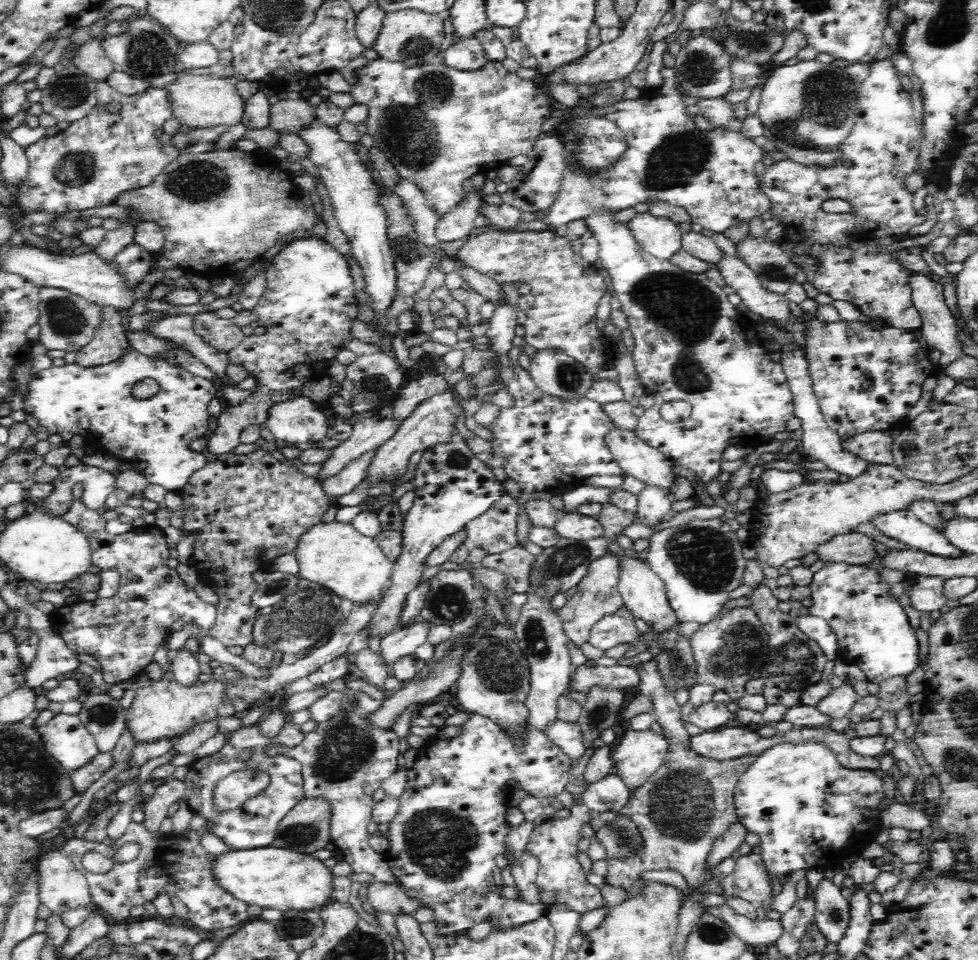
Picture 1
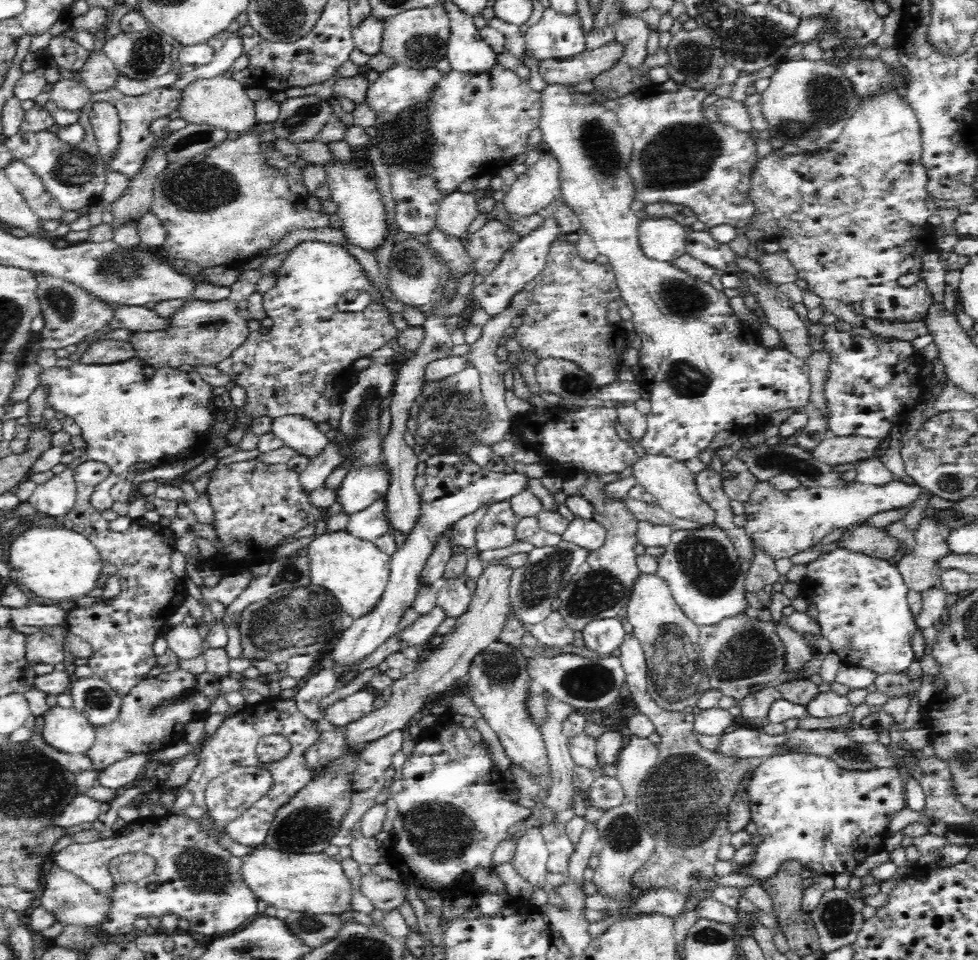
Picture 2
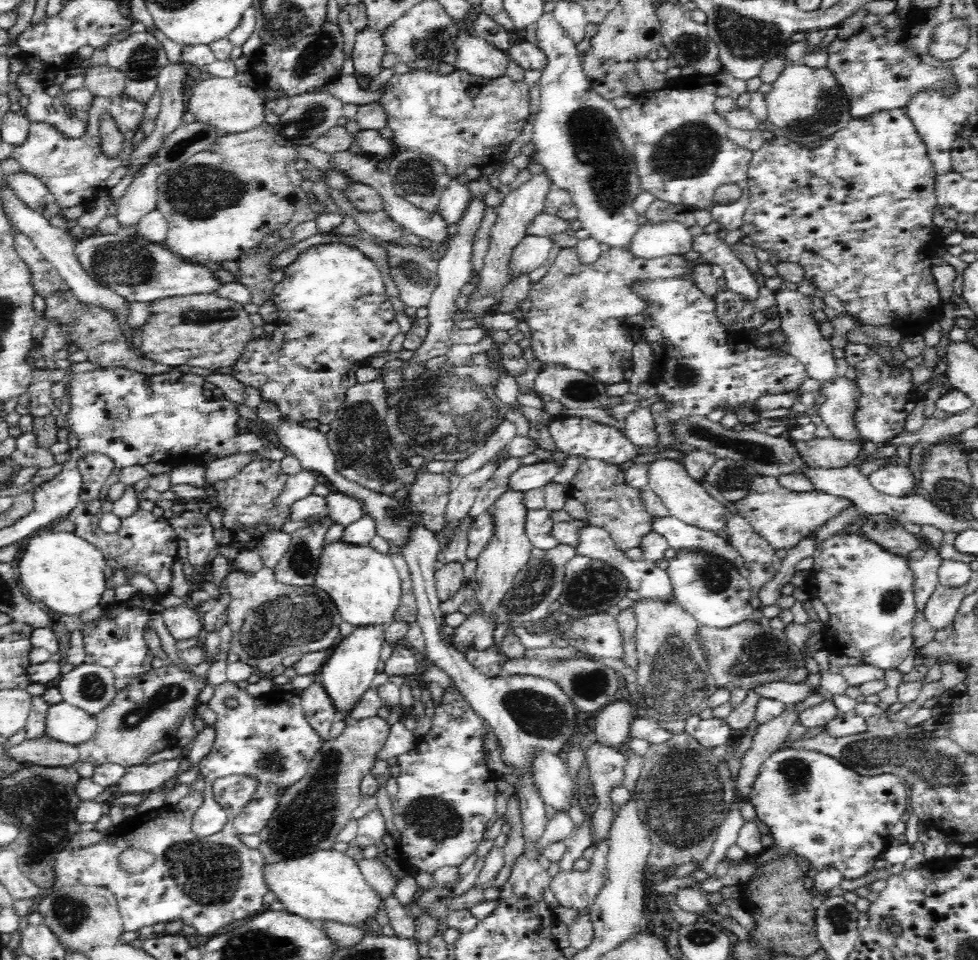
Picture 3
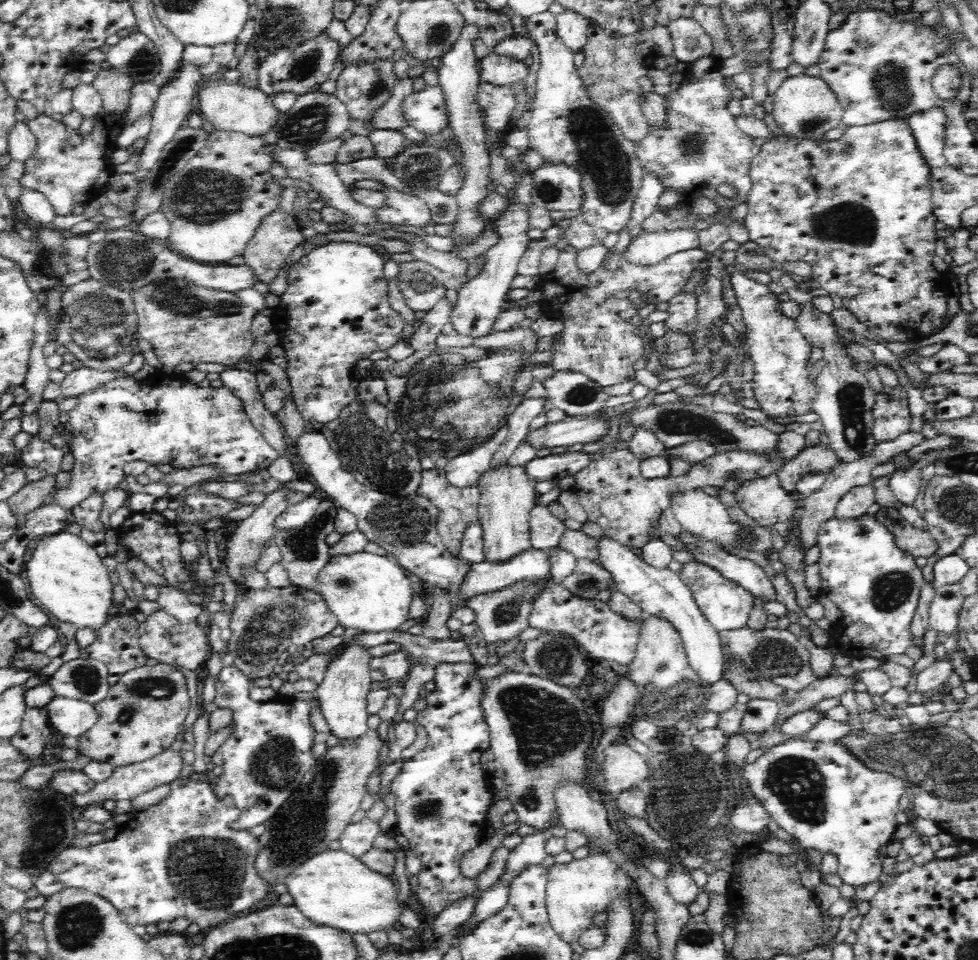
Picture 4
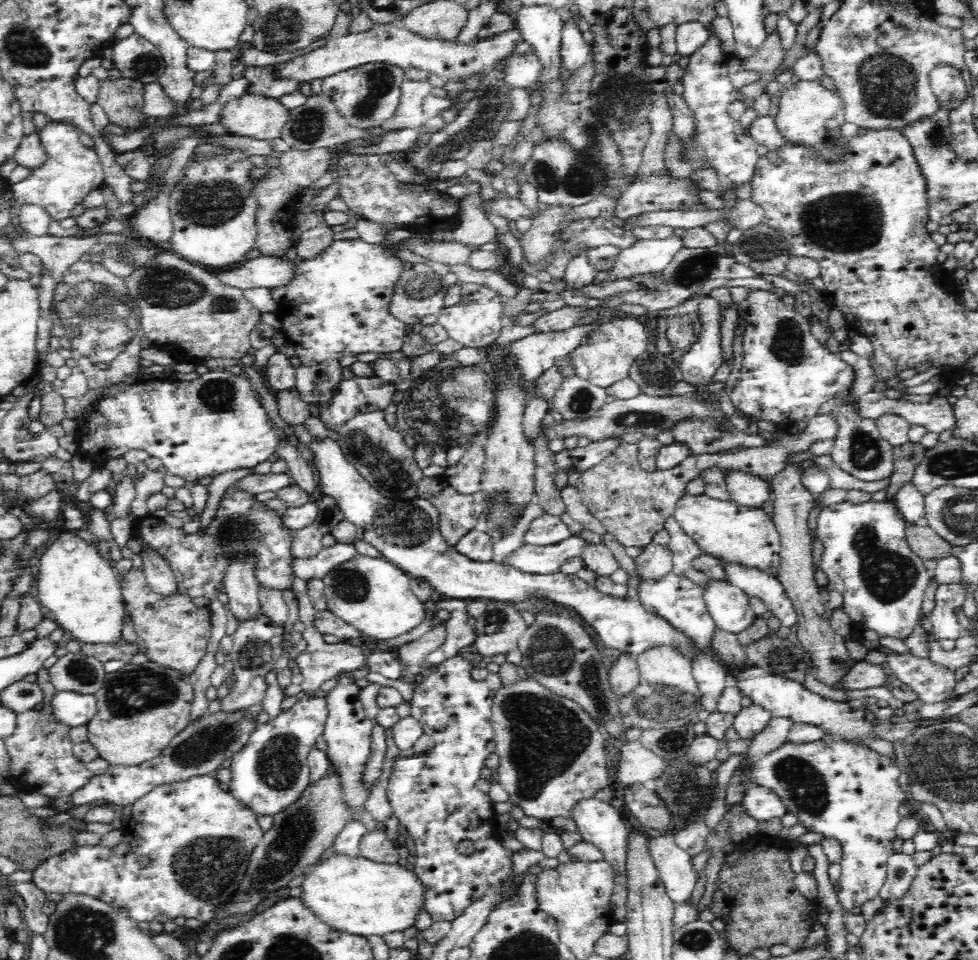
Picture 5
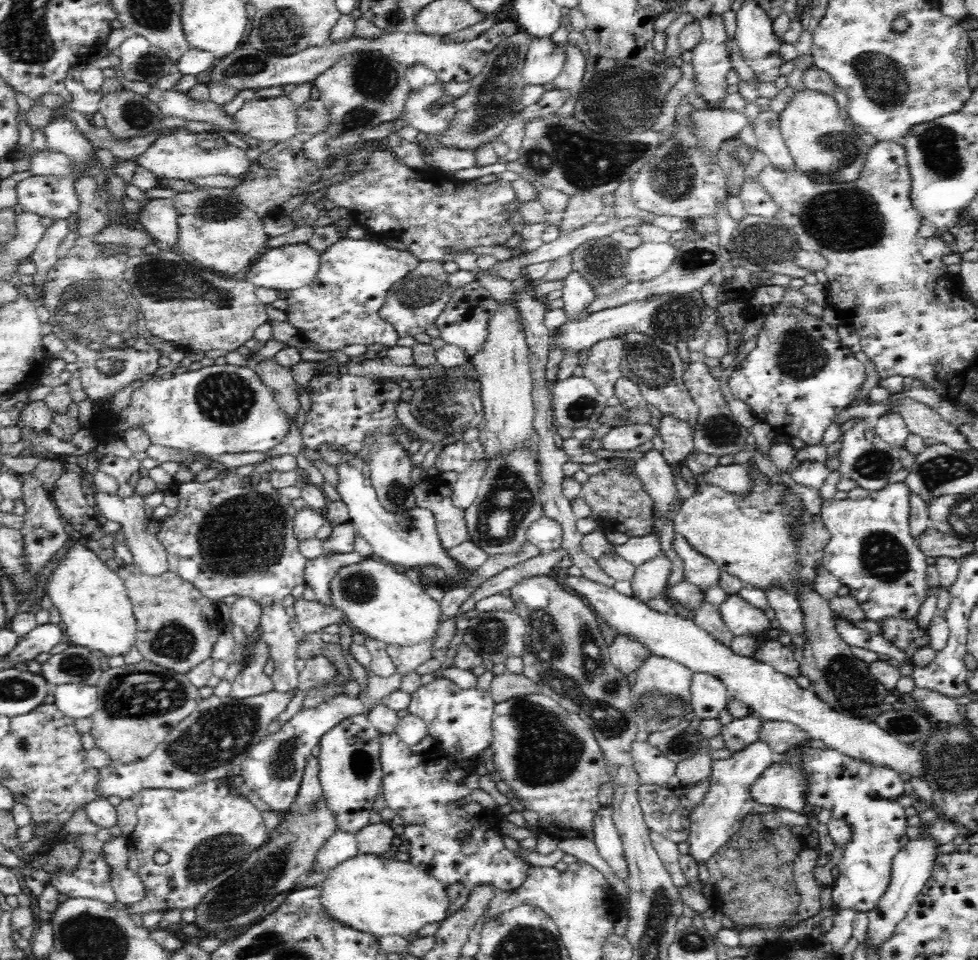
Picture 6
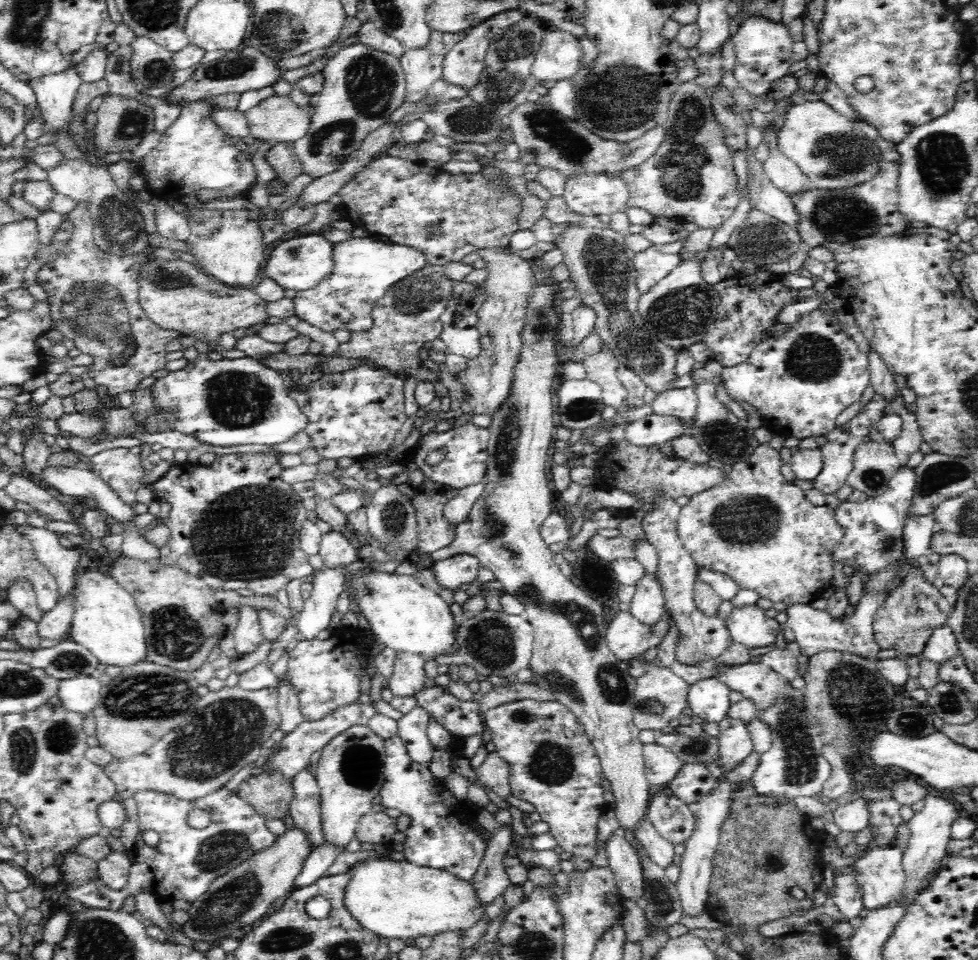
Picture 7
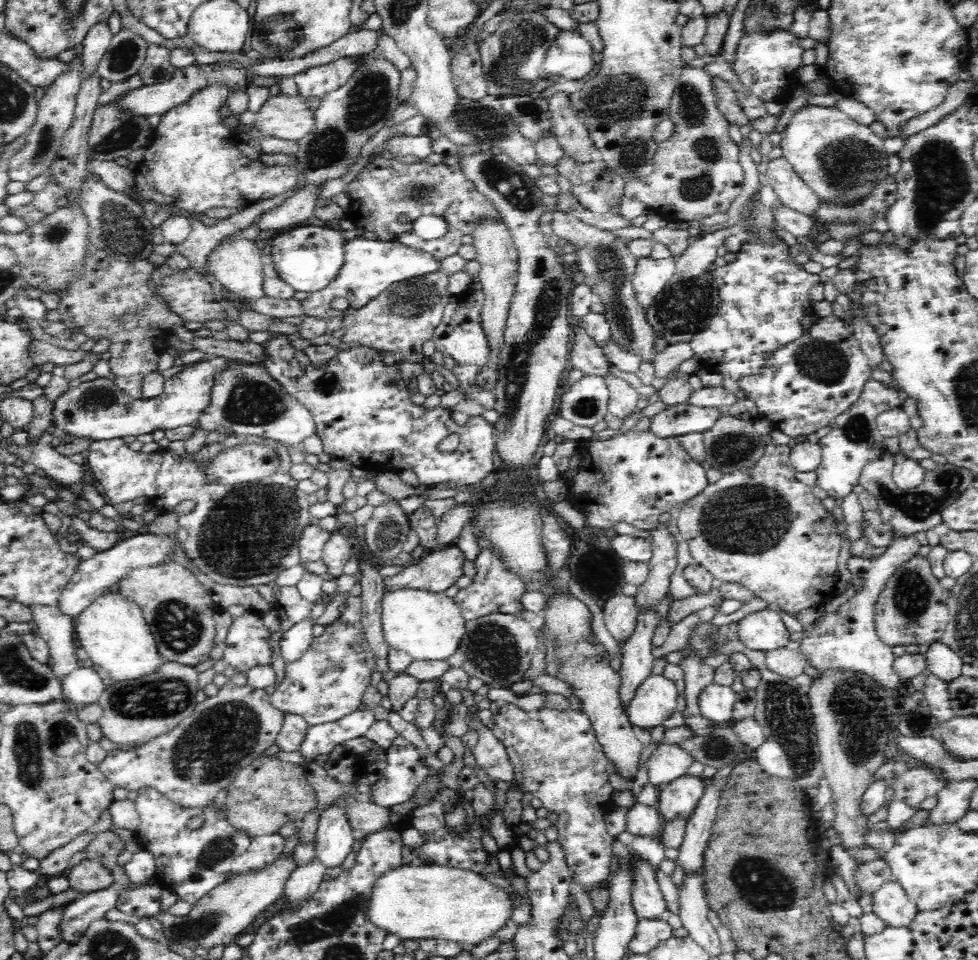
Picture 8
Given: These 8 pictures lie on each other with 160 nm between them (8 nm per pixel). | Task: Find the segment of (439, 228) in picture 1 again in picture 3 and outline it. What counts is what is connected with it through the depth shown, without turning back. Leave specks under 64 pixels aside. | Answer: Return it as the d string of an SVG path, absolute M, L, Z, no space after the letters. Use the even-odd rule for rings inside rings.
M458 179L451 180L440 197L436 212L442 215L448 225L458 225L470 197L470 190L466 183Z

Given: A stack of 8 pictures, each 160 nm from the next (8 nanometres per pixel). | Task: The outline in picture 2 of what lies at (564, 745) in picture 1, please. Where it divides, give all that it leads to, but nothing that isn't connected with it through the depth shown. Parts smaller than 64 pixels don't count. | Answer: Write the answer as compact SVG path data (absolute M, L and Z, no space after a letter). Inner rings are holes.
M585 732L567 740L572 760L578 766L593 770L598 776L606 774L615 776L612 766L600 765L596 757L596 741L597 739Z

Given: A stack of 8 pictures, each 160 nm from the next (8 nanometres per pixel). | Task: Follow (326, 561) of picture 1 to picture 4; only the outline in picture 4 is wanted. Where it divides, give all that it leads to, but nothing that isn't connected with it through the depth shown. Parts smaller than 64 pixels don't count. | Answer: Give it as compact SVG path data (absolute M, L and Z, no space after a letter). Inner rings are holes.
M360 551L354 554L336 554L329 558L317 577L317 590L327 602L328 610L344 629L356 628L361 632L392 632L398 630L408 620L408 609L412 602L414 588L405 570L393 558Z

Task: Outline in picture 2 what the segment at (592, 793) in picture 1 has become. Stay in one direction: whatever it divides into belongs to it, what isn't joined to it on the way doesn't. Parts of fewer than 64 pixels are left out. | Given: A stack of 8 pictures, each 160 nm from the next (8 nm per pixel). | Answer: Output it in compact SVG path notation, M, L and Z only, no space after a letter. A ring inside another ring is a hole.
M616 775L597 776L587 792L590 804L606 811L623 805L625 799L623 786Z

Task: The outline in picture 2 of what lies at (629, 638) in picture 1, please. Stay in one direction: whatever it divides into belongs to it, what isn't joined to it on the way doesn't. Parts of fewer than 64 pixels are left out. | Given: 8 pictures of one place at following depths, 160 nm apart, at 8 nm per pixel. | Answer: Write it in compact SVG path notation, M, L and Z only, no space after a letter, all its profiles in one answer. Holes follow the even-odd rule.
M618 618L593 620L581 630L584 648L608 656L623 643L626 632Z

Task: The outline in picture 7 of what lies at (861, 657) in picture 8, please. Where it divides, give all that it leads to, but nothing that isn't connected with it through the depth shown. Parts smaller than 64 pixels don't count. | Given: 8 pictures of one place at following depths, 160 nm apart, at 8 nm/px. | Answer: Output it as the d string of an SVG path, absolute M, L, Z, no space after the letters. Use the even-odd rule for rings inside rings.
M916 516L908 518L904 530L903 530L903 546L906 547L906 558L902 561L912 559L912 561L918 560L920 556L930 553L930 544L932 535L934 532L934 524L936 521L933 517L928 516ZM885 569L881 575L880 581L873 583L872 592L870 594L864 593L858 604L851 607L846 612L845 617L832 617L830 613L824 610L817 610L810 607L810 604L792 604L786 608L788 614L787 625L794 631L795 641L800 647L800 652L804 656L816 654L822 647L828 647L831 650L851 651L852 654L860 655L862 658L870 660L879 660L878 652L883 648L877 644L873 632L873 618L876 614L882 600L880 600L879 590L886 586L888 580L894 578L894 569Z

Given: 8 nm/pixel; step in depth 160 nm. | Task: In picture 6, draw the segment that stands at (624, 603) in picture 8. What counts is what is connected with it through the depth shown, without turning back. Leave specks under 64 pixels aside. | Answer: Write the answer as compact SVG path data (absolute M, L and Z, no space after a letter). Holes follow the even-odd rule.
M626 636L614 638L609 646L609 657L612 665L626 676L638 670L649 655L650 652L644 648L644 645L637 644L636 640L631 640Z

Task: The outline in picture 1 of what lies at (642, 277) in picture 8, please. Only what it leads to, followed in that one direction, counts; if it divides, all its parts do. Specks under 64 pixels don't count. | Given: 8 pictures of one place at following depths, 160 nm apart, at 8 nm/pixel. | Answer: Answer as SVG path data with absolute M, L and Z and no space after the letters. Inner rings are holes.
M636 213L627 222L629 234L643 251L659 259L669 259L681 248L683 234L678 223L669 218L656 218L656 215Z

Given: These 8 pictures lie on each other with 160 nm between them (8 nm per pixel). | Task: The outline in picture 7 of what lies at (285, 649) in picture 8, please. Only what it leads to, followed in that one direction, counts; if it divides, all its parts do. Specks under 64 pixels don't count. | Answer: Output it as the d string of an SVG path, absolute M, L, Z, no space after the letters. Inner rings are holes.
M323 567L314 571L314 581L311 582L313 590L311 595L304 600L303 611L297 620L298 643L316 637L318 632L329 628L332 613L336 608L336 601L344 590L344 575L346 567L330 569Z

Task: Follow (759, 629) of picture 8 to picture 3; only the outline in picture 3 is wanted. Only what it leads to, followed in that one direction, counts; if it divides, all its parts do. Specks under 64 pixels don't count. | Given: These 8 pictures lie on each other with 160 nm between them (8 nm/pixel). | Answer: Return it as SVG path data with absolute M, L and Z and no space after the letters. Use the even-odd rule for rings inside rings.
M703 549L678 550L666 569L676 602L702 626L720 628L751 620L755 609L750 603L749 581L727 559Z

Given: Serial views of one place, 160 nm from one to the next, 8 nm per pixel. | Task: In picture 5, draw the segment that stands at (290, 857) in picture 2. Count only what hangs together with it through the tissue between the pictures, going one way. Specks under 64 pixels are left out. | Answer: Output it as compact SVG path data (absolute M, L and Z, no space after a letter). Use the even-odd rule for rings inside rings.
M334 854L308 868L304 873L305 879L300 885L305 908L333 930L352 934L358 937L368 937L372 934L383 936L390 932L403 932L414 926L416 917L424 908L424 889L417 880L412 867L404 862L391 865L377 863L361 857L359 854L351 857L344 854Z

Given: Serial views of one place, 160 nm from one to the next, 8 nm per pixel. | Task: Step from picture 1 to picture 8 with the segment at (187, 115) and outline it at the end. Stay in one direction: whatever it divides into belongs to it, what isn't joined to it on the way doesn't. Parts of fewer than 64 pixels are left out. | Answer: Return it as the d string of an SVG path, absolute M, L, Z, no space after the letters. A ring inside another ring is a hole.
M270 96L255 114L255 127L265 135L299 141L313 131L314 113L300 96Z

